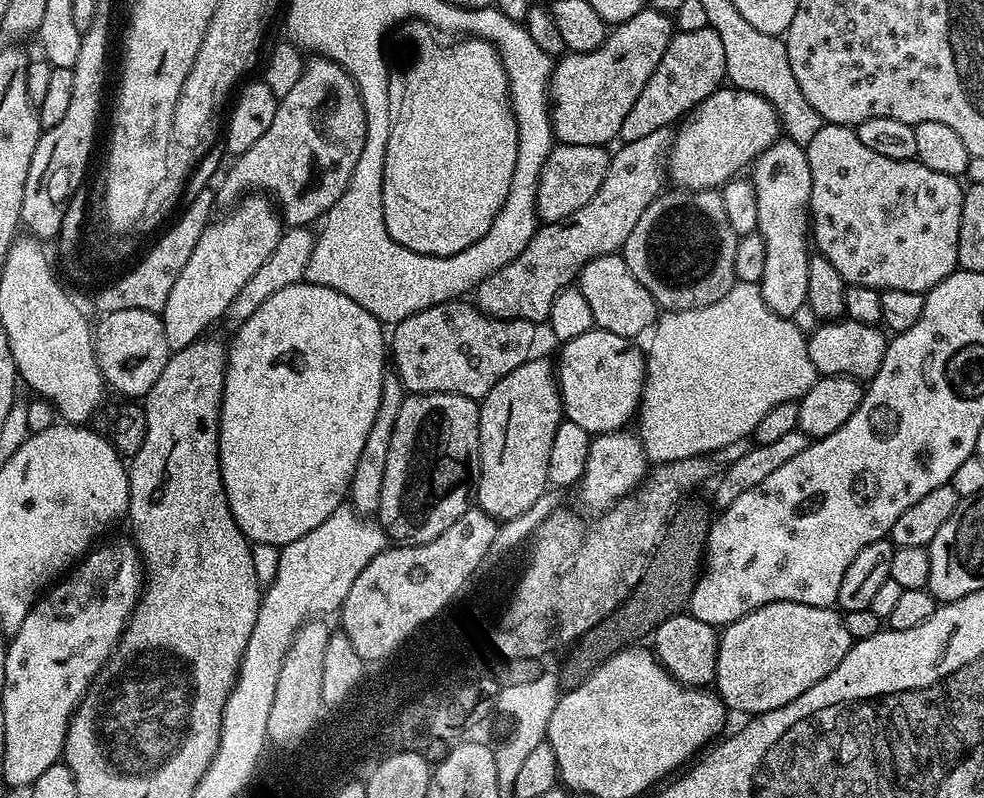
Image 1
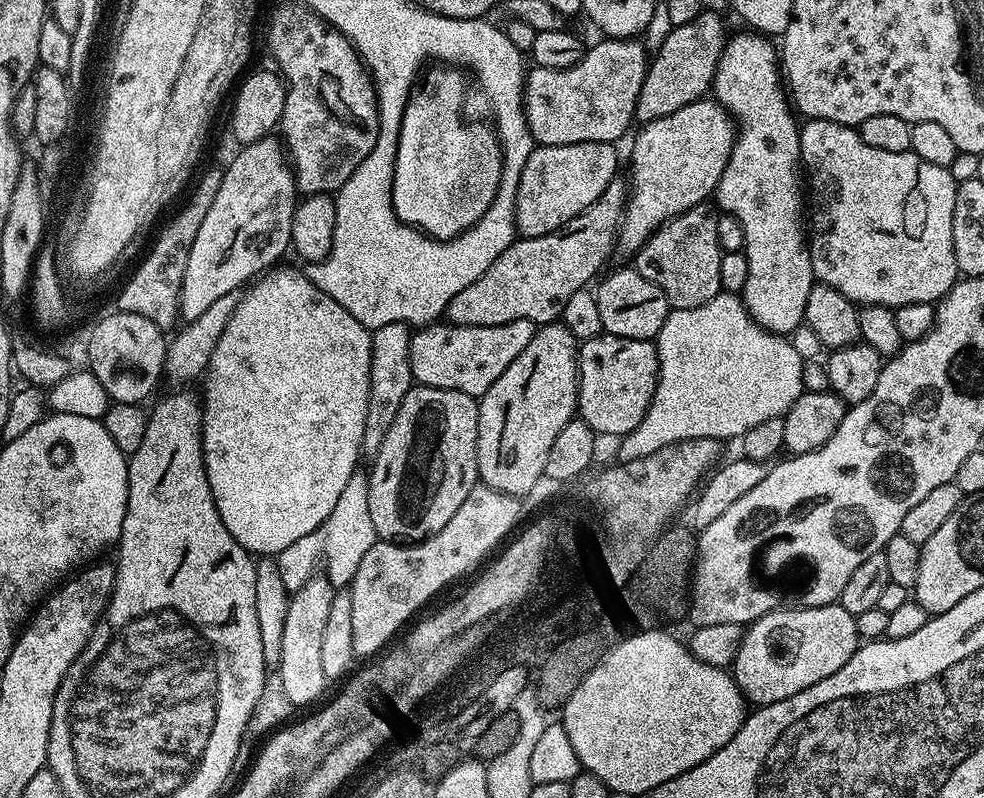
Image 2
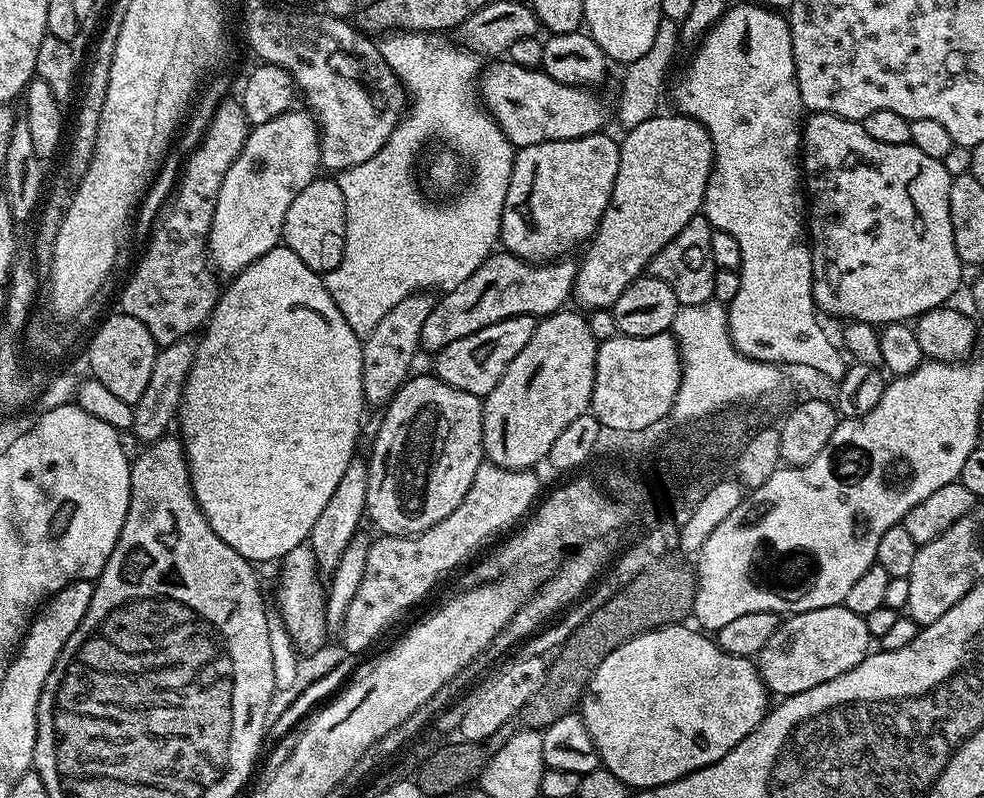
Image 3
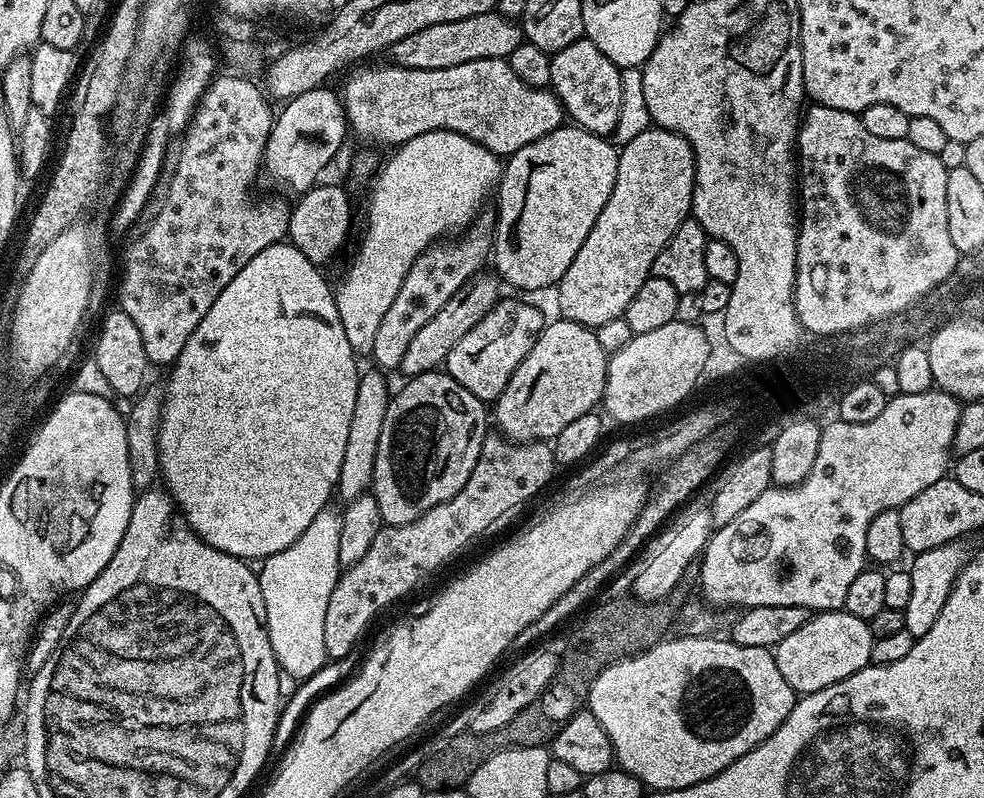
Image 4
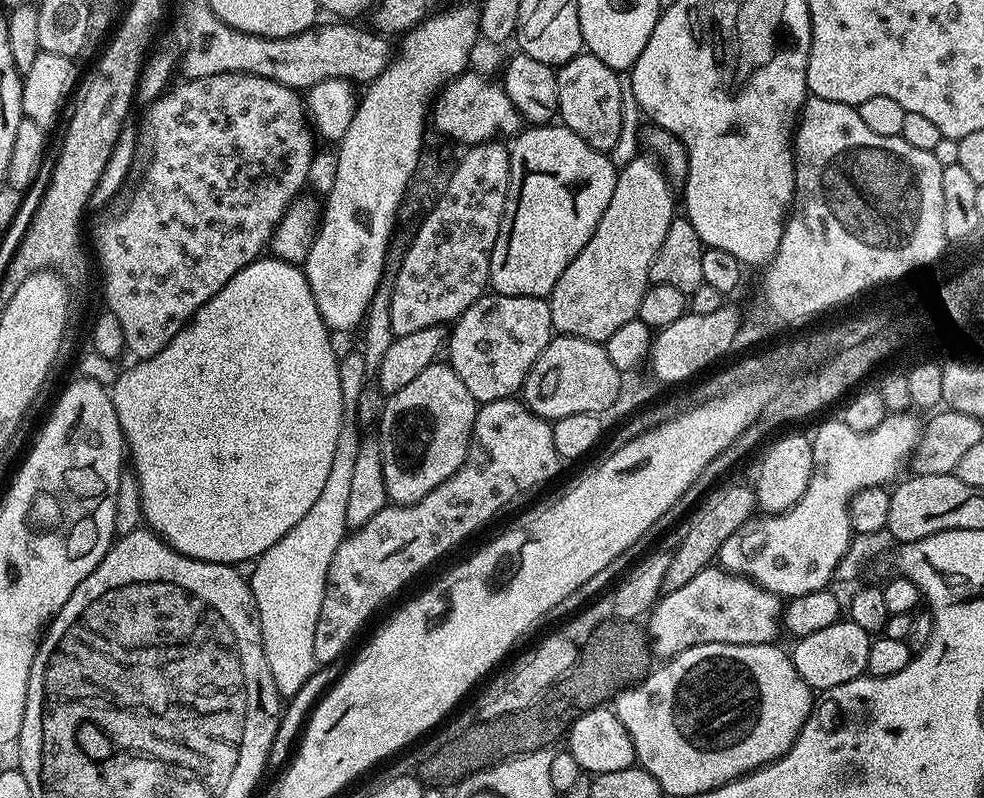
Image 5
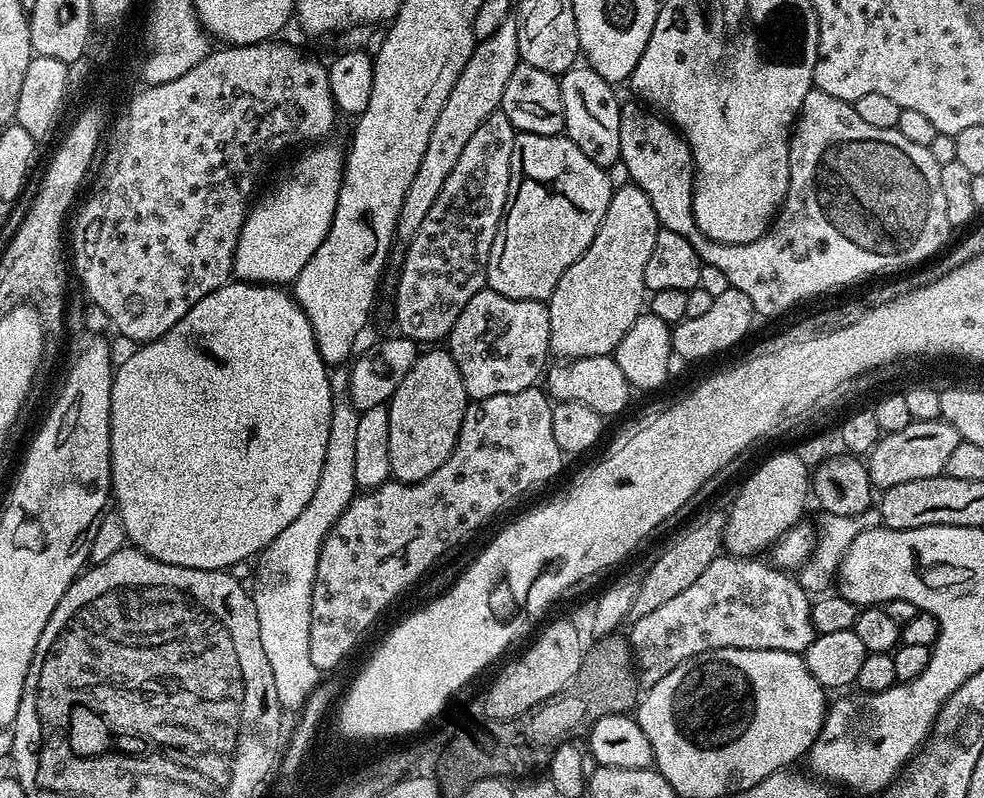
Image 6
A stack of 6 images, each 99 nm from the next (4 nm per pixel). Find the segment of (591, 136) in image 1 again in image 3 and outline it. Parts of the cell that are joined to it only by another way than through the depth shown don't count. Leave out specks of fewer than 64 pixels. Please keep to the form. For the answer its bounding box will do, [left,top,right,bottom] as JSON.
[478,58,610,150]

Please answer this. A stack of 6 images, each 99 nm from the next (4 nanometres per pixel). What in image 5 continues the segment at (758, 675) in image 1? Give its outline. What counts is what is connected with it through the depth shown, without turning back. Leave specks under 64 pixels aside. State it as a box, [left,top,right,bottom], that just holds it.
[790,618,873,690]

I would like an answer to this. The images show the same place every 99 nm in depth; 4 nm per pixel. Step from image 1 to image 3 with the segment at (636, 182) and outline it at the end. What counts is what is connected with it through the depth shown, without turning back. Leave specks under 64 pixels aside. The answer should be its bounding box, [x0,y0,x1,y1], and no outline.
[421,251,578,354]

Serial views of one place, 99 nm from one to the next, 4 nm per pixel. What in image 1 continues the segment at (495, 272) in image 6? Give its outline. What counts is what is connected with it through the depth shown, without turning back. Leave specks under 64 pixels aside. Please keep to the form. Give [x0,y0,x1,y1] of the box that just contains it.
[537,143,609,222]

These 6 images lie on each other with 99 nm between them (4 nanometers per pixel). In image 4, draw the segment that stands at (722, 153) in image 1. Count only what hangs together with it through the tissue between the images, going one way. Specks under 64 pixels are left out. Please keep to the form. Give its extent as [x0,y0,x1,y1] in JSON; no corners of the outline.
[555,128,696,330]

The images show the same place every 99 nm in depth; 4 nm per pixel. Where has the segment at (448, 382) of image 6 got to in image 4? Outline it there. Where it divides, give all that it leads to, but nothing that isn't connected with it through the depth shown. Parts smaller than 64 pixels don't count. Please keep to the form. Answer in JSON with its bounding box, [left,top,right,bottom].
[370,371,490,526]

